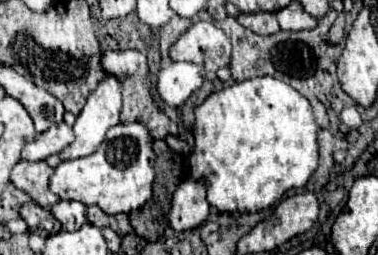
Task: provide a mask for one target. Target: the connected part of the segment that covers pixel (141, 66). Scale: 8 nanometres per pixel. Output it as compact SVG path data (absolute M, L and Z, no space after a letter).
M138 50L105 51L102 54L102 68L122 82L123 106L122 116L120 116L122 122L142 122L150 130L150 136L160 138L160 140L166 138L168 134L178 134L176 124L164 112L158 110L158 106L154 104L154 100L150 96L148 66L146 66L146 56L142 52L138 52Z

